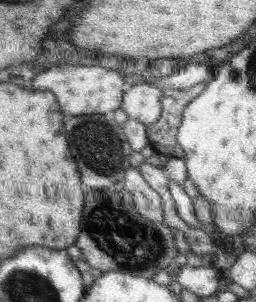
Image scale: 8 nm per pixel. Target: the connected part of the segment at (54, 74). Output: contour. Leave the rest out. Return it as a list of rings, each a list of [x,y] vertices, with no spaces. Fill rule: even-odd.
[[[66,65],[66,67],[54,67],[34,77],[32,87],[34,89],[48,89],[56,95],[60,111],[68,115],[103,114],[114,112],[121,107],[124,91],[130,83],[122,81],[122,75],[104,67],[88,67],[88,65]]]

